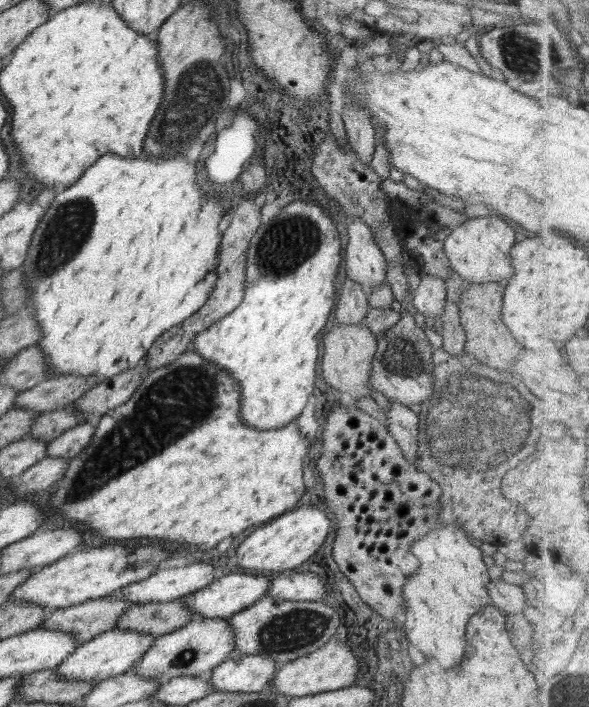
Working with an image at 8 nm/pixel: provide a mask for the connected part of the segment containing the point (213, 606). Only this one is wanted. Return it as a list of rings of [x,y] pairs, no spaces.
[[[229,573],[219,579],[214,579],[208,586],[187,594],[183,597],[183,601],[196,616],[230,619],[233,614],[244,610],[267,594],[272,576],[274,574],[258,573],[255,575],[246,575]]]

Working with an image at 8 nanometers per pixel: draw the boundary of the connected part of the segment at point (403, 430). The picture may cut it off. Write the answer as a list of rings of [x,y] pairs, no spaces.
[[[390,401],[386,425],[392,438],[399,444],[402,454],[409,463],[418,466],[417,450],[419,447],[419,415],[399,402]]]

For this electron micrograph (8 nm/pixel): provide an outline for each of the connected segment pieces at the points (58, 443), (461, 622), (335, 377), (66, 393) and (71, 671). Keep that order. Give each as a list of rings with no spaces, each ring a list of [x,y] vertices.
[[[95,421],[82,422],[80,425],[65,430],[58,438],[47,444],[46,457],[58,458],[61,456],[70,459],[75,457],[88,446],[95,430]]]
[[[438,520],[409,548],[419,565],[402,589],[407,604],[406,634],[422,654],[436,658],[442,668],[450,668],[462,660],[467,622],[473,614],[490,604],[486,590],[490,581],[488,568],[482,560],[482,551],[472,545],[468,535],[460,523]]]
[[[365,323],[336,324],[324,334],[324,356],[322,372],[326,382],[340,391],[344,401],[356,404],[360,396],[370,395],[370,375],[372,359],[377,349],[377,338]]]
[[[56,374],[29,390],[21,391],[13,400],[13,408],[30,408],[35,412],[52,412],[65,408],[98,384],[97,376]]]
[[[114,628],[96,635],[92,640],[82,643],[70,658],[66,658],[54,670],[66,679],[66,681],[100,682],[131,670],[134,663],[144,658],[145,652],[157,639],[153,634],[134,632],[133,630],[121,630]]]

